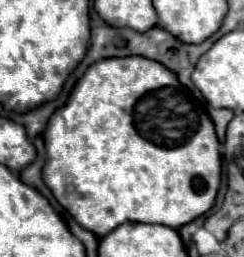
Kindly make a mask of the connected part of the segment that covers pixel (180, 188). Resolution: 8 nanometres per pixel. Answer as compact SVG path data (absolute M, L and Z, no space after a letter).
M131 56L131 58L105 58L87 68L83 78L73 88L69 102L59 108L47 124L47 130L43 134L45 148L47 148L47 162L43 166L43 180L51 188L55 200L85 228L91 230L95 236L103 238L113 228L117 228L123 222L149 222L149 224L163 224L169 228L179 228L183 224L193 222L195 218L209 212L215 204L219 184L221 184L221 154L219 154L219 140L215 134L215 126L207 114L207 110L193 98L193 94L177 80L177 74L169 68L165 68L161 62L155 62L151 58L143 56Z

